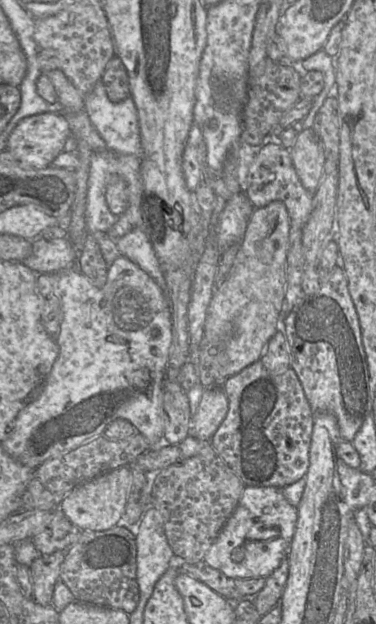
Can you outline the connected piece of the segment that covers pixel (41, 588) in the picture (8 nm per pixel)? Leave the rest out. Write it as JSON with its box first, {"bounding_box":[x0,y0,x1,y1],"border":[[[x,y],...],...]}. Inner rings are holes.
{"bounding_box":[30,550,66,606],"border":[[[58,550],[48,555],[39,555],[30,565],[33,593],[32,598],[42,606],[52,605],[56,581],[66,551]]]}

